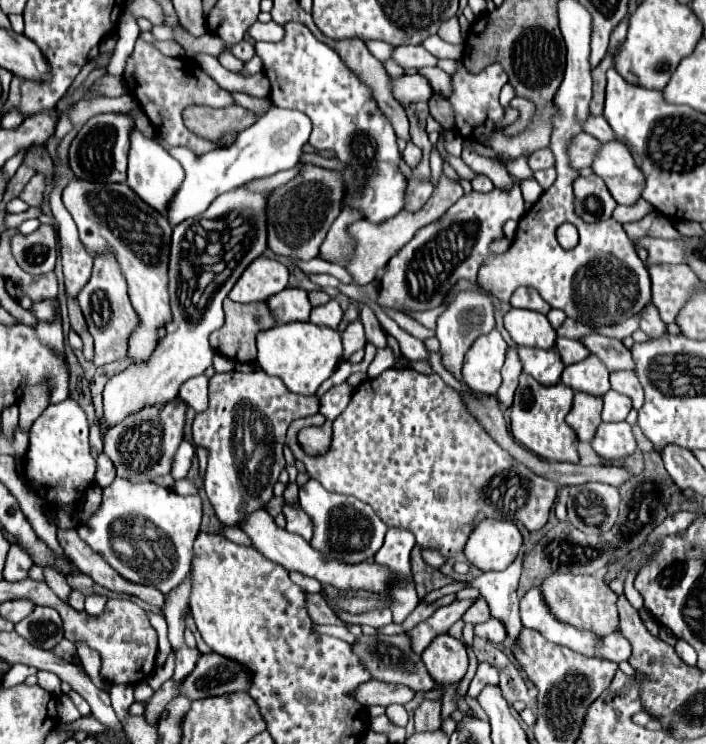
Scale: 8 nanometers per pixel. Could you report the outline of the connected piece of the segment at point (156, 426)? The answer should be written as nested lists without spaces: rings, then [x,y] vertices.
[[[175,398],[167,406],[143,408],[139,414],[131,414],[131,418],[119,422],[119,426],[111,426],[103,436],[103,452],[115,464],[117,476],[131,482],[151,482],[155,476],[169,474],[171,460],[185,436],[185,412],[187,404]]]

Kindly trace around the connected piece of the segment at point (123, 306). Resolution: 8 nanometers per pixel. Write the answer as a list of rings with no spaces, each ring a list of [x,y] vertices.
[[[109,252],[97,254],[95,256],[95,266],[93,266],[93,276],[85,284],[85,288],[77,296],[79,306],[83,310],[83,316],[87,320],[89,332],[95,340],[95,366],[103,366],[115,360],[123,360],[127,352],[127,338],[131,330],[137,326],[139,318],[129,302],[127,294],[127,282],[123,278],[123,272],[119,270],[119,262],[115,262],[115,256]]]

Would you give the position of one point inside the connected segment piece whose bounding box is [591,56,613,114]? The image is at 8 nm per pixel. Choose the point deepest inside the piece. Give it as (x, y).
(599, 73)

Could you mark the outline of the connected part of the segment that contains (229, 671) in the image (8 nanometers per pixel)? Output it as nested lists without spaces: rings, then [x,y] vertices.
[[[209,654],[199,658],[191,676],[187,676],[181,684],[183,686],[179,688],[179,692],[191,700],[197,700],[247,690],[247,686],[251,684],[251,674],[247,674],[241,664],[225,656]]]

